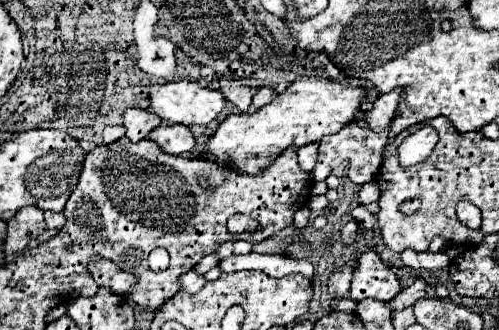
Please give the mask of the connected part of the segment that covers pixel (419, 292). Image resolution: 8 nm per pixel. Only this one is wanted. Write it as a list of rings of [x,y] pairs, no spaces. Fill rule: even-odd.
[[[419,278],[413,286],[409,286],[409,288],[405,288],[405,290],[401,290],[393,300],[389,300],[387,304],[389,304],[389,308],[393,308],[393,310],[403,310],[403,308],[407,308],[407,306],[413,306],[417,300],[421,300],[421,298],[425,298],[425,282],[423,282],[423,278]]]

